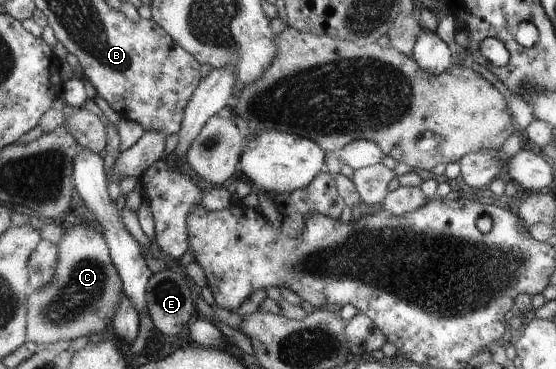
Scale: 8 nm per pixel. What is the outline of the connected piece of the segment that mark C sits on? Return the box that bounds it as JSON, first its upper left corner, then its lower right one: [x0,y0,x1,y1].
[27,222,124,346]

